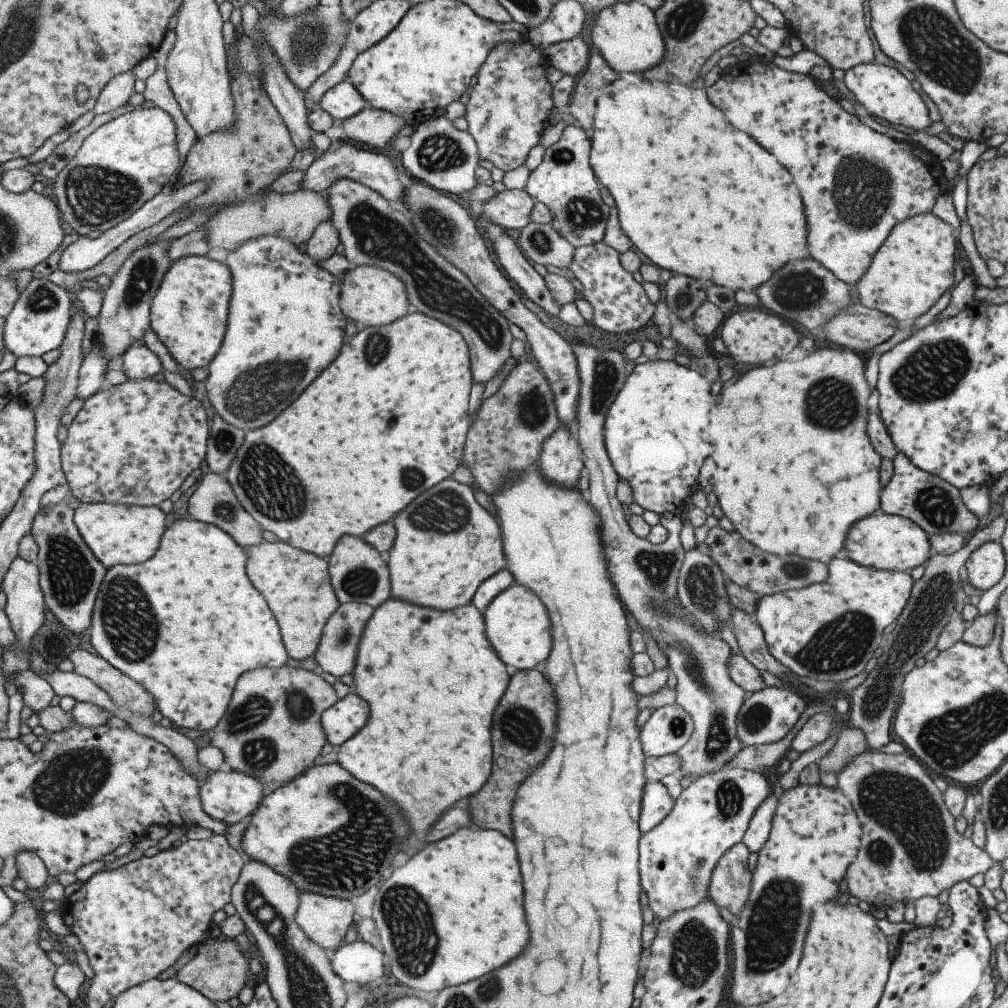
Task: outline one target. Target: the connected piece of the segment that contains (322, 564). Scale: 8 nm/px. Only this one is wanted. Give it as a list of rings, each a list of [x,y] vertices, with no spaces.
[[[260,541],[257,545],[243,548],[246,554],[244,572],[249,582],[263,594],[267,607],[271,610],[274,620],[277,622],[280,638],[288,653],[294,660],[303,660],[312,657],[317,649],[319,638],[327,618],[338,608],[339,604],[331,589],[327,560],[315,556],[315,554],[291,547],[289,544],[279,542]]]

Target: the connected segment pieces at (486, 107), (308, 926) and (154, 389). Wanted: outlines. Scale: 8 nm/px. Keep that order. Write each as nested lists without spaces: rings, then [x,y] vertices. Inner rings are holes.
[[[527,40],[517,43],[503,42],[494,45],[487,54],[485,61],[476,71],[477,82],[465,104],[466,132],[473,138],[476,145],[476,154],[480,160],[490,162],[493,167],[504,173],[521,167],[526,160],[531,148],[539,141],[548,120],[551,109],[554,107],[552,100],[552,84],[547,82],[546,70],[548,64],[544,61],[541,50],[533,47]]]
[[[309,892],[298,894],[294,922],[310,942],[325,952],[338,948],[354,921],[350,900]]]
[[[129,379],[119,386],[104,386],[97,393],[83,400],[83,406],[73,418],[73,421],[67,425],[67,436],[60,444],[60,468],[64,475],[64,480],[69,486],[69,495],[75,497],[80,503],[118,503],[124,506],[157,506],[180,488],[182,482],[195,469],[203,469],[203,463],[206,456],[206,446],[209,437],[209,428],[207,428],[206,410],[204,406],[193,397],[183,396],[175,388],[171,388],[165,382],[157,382],[151,379]]]

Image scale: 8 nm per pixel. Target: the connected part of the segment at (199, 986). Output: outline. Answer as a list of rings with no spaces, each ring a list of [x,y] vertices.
[[[208,937],[196,946],[196,954],[174,976],[178,982],[193,988],[213,1003],[237,997],[242,987],[250,984],[248,977],[252,975],[256,962],[240,952],[239,944],[234,939],[227,937],[217,942]]]

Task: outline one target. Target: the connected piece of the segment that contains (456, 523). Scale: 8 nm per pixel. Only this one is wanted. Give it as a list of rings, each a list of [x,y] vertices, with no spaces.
[[[451,478],[423,491],[391,522],[397,532],[391,549],[384,555],[391,584],[391,598],[435,610],[453,610],[457,606],[470,604],[477,588],[505,566],[501,532],[495,518],[475,502],[469,486],[458,484]]]

